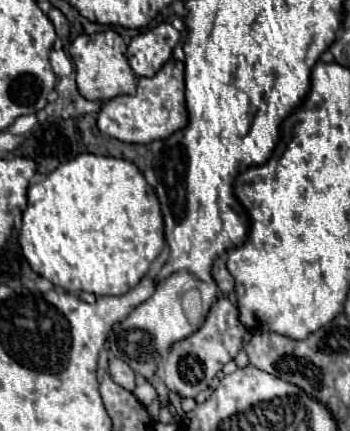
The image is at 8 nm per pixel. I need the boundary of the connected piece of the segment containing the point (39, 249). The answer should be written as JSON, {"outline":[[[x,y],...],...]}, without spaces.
{"outline":[[[83,153],[59,165],[45,181],[29,187],[29,205],[23,211],[19,243],[31,269],[55,287],[61,285],[65,291],[85,291],[97,297],[107,293],[125,295],[143,279],[165,243],[159,199],[131,161]]]}

